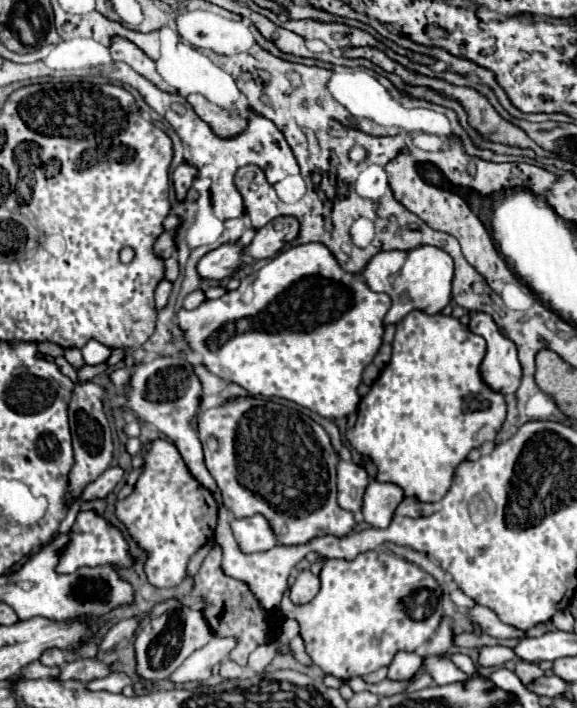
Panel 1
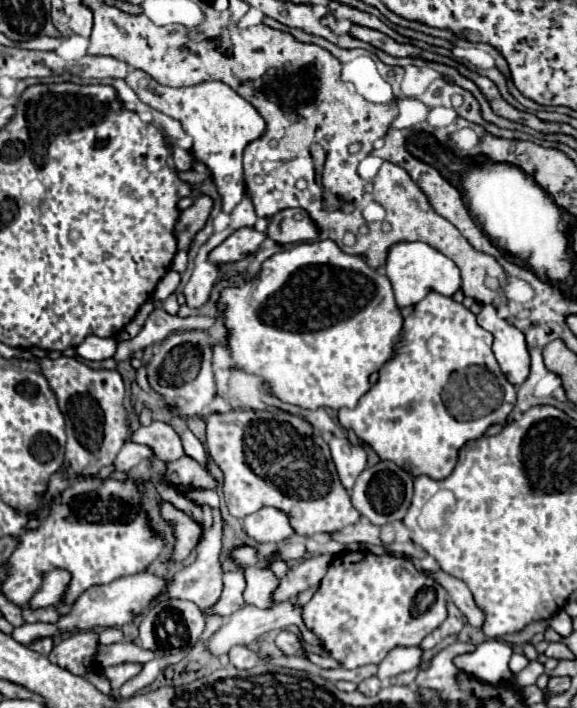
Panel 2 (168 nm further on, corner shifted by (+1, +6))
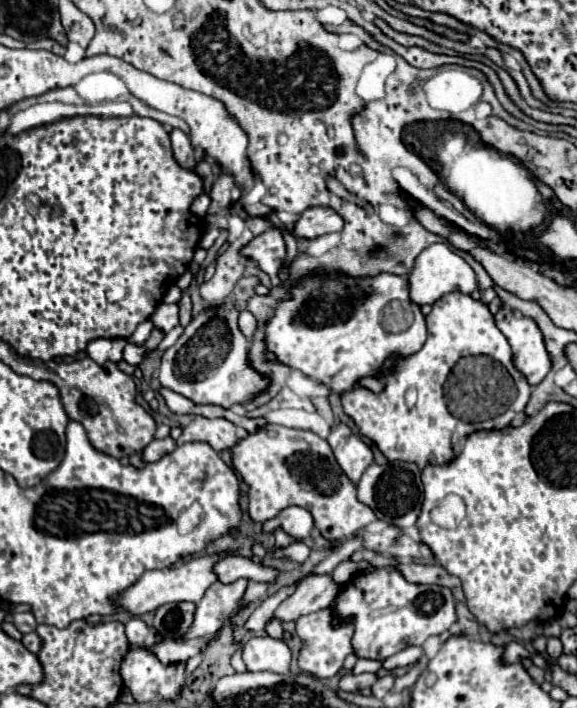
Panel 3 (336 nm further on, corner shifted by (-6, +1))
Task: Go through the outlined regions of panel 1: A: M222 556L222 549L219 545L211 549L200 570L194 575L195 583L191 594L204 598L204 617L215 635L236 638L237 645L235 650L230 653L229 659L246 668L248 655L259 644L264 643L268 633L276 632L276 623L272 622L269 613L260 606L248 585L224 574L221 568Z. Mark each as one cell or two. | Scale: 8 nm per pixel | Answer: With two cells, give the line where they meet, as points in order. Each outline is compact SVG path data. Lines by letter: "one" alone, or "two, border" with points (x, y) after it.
A: one

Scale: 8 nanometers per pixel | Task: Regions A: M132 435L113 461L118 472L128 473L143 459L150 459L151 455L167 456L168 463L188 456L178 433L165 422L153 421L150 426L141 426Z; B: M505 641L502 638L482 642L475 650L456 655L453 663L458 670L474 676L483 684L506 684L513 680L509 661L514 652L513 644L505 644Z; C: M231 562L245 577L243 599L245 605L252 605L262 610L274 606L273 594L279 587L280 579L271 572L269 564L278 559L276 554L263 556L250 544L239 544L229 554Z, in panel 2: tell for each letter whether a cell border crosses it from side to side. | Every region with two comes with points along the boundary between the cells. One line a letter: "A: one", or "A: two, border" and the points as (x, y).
A: two, border (129, 440), (146, 445), (154, 454)
B: one
C: one

